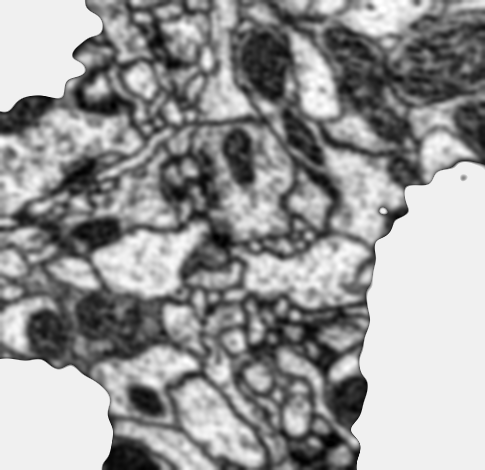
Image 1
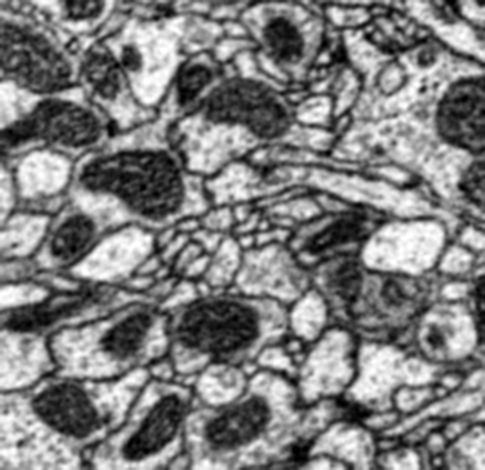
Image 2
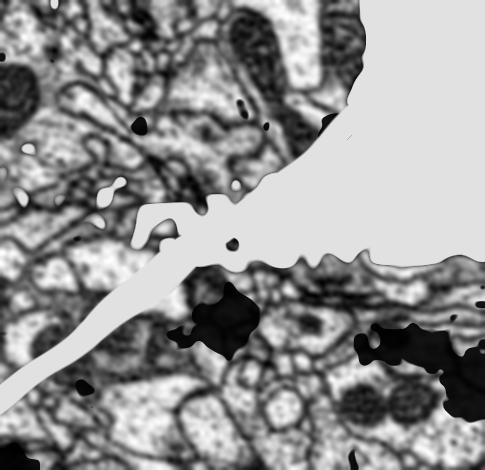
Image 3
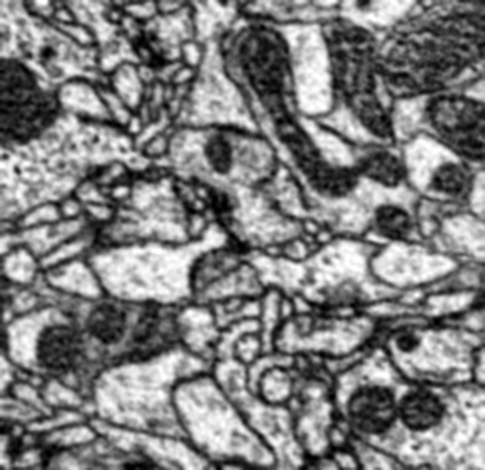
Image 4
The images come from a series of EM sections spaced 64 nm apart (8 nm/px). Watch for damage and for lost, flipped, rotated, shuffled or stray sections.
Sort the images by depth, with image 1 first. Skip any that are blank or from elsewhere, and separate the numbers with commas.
1, 4, 3, 2

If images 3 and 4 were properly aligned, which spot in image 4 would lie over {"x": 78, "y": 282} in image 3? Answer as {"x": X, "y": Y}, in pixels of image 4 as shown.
{"x": 88, "y": 281}

